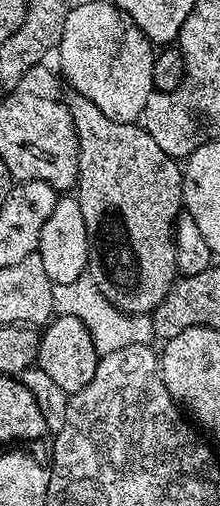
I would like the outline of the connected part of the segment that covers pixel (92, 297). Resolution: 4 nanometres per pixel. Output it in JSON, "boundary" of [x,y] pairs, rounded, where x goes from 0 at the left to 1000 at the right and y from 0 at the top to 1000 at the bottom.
{"boundary":[[[409,545],[355,547],[332,559],[241,563],[241,599],[255,621],[350,623],[350,630],[405,646],[405,662],[423,662],[423,686],[441,686],[459,702],[509,700],[555,686],[691,680],[709,672],[682,621],[555,619],[527,603],[495,599],[495,591],[477,591],[477,583],[459,583]]]}

